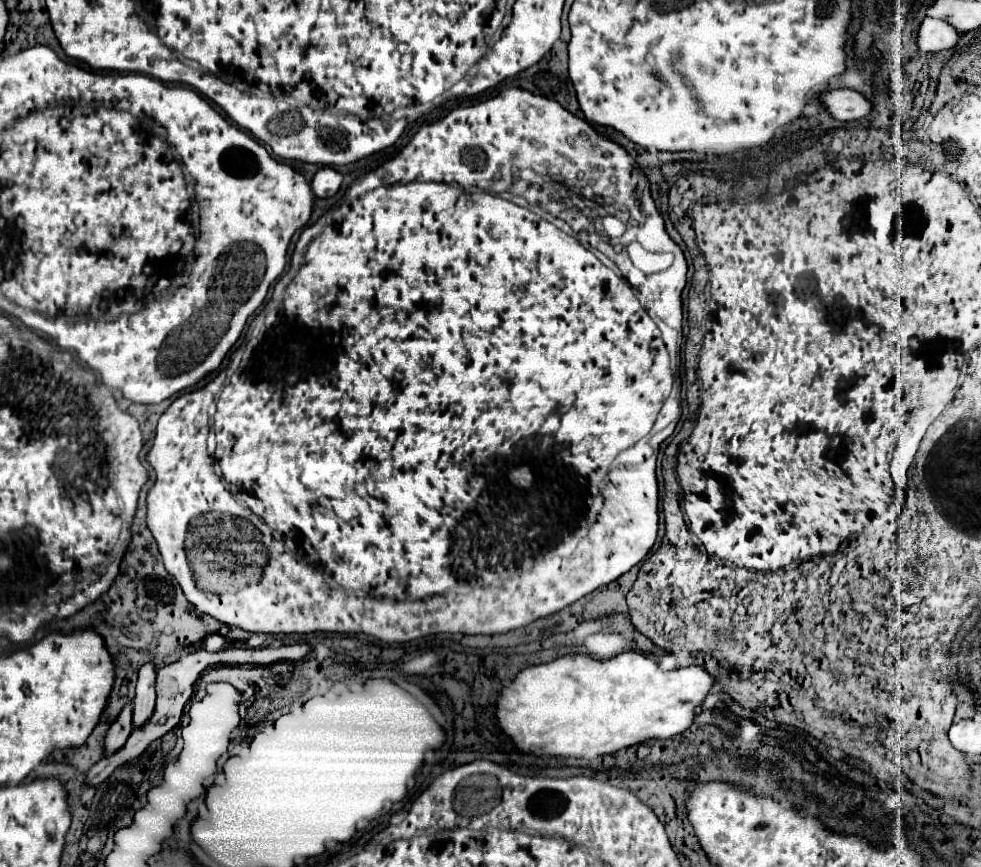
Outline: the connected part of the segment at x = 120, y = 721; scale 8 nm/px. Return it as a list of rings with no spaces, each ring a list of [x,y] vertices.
[[[126,704],[122,708],[122,712],[118,714],[116,722],[110,724],[110,730],[106,734],[106,750],[108,750],[108,754],[112,754],[114,750],[120,750],[120,746],[124,746],[130,732],[132,732],[132,704]]]

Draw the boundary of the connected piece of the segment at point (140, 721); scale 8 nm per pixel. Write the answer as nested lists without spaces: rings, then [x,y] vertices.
[[[148,662],[140,668],[138,684],[136,684],[136,698],[134,698],[134,728],[142,728],[154,714],[156,704],[156,664]]]

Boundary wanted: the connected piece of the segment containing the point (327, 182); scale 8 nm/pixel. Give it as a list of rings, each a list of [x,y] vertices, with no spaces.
[[[322,168],[316,172],[314,180],[312,180],[312,192],[318,196],[318,198],[328,198],[328,196],[334,196],[338,192],[342,184],[342,174],[332,170],[332,168]]]

